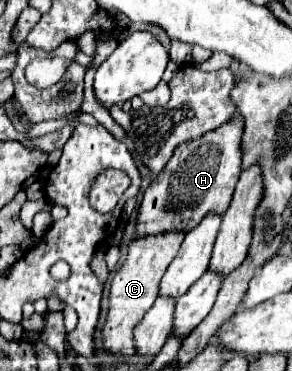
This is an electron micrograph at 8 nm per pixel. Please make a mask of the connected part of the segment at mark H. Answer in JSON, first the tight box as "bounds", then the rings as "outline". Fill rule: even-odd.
{"bounds":[136,116,240,236],"outline":[[[236,116],[232,122],[220,126],[220,130],[212,130],[198,140],[184,142],[176,148],[172,160],[162,168],[162,172],[152,180],[148,190],[144,192],[144,198],[138,208],[136,216],[136,236],[150,236],[150,234],[162,234],[162,232],[190,232],[198,226],[198,222],[208,214],[224,214],[230,206],[236,182],[240,178],[240,122],[236,122]]]}

